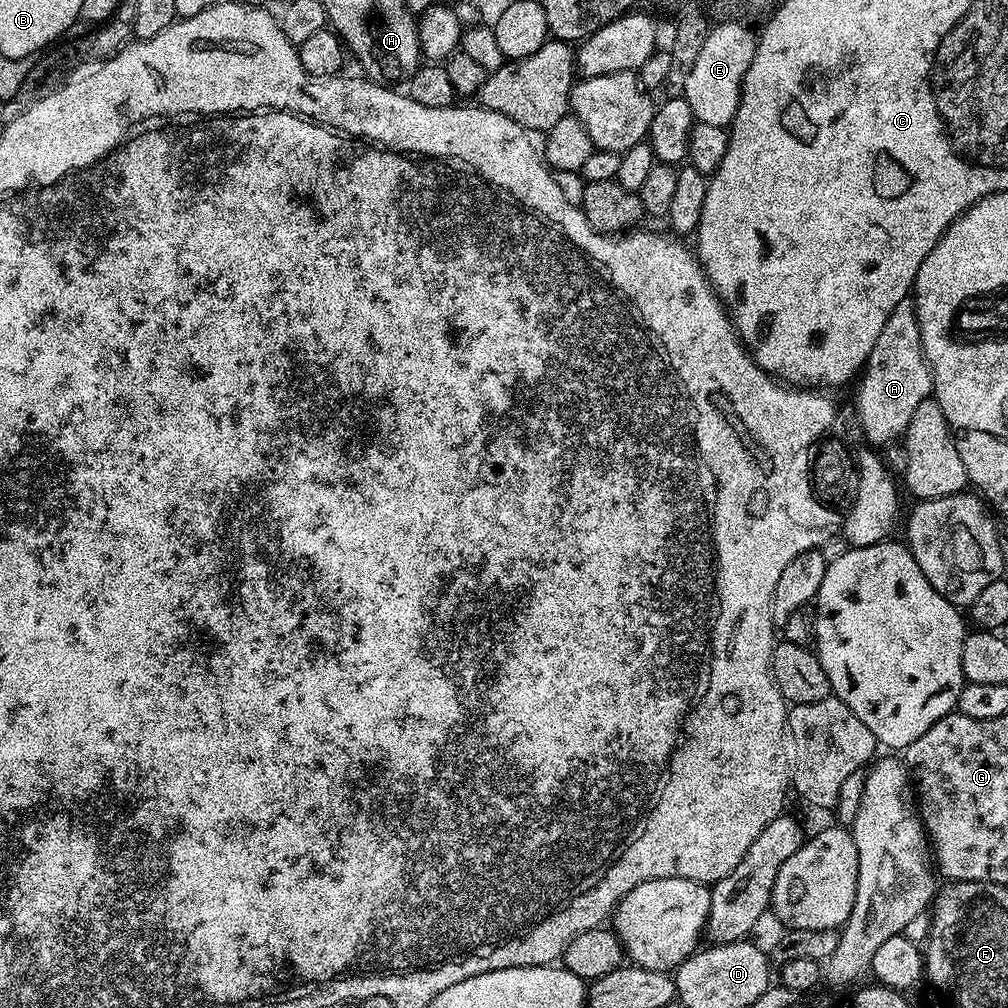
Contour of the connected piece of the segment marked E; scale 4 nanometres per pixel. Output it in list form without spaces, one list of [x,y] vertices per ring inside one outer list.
[[[716,24],[709,31],[702,50],[696,52],[694,67],[686,77],[682,93],[697,121],[719,128],[728,128],[731,125],[740,105],[740,87],[751,70],[747,66],[751,54],[752,39],[749,39],[748,32],[744,29],[733,24]]]

